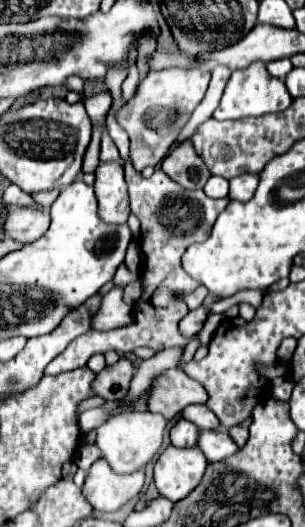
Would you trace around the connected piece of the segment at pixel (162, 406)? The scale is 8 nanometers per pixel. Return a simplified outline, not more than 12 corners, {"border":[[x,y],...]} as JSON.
{"border":[[181,368],[151,382],[147,408],[167,420],[205,404],[205,388]]}

